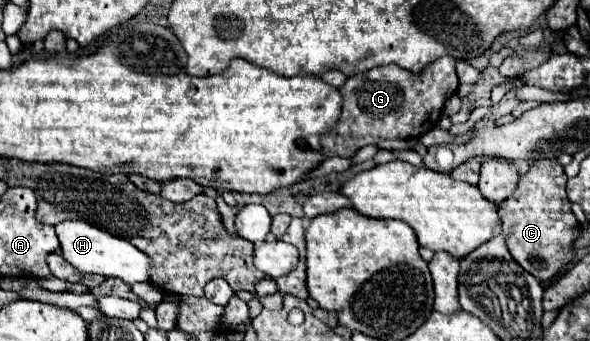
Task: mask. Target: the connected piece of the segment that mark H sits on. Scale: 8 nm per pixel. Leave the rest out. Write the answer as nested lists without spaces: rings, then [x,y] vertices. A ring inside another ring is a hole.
[[[62,221],[56,225],[62,257],[80,273],[98,273],[104,277],[120,277],[128,285],[150,279],[150,259],[126,239],[118,239],[86,221]]]

